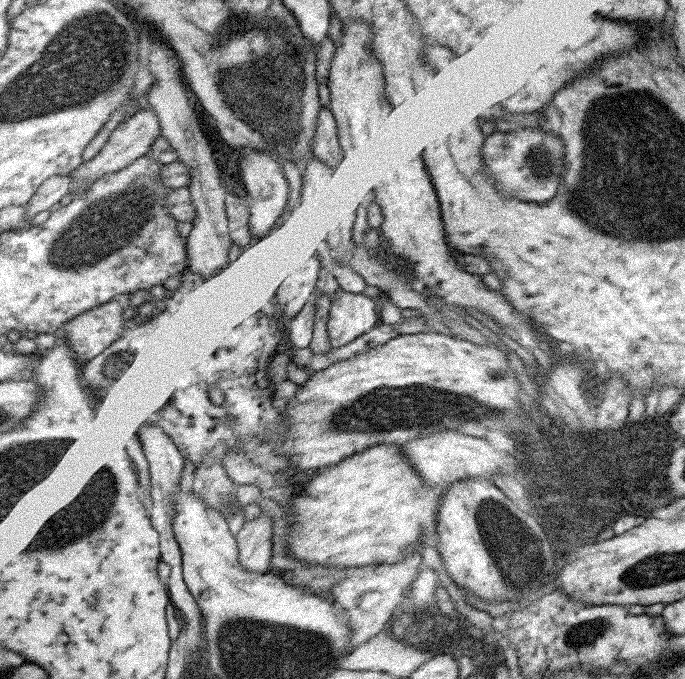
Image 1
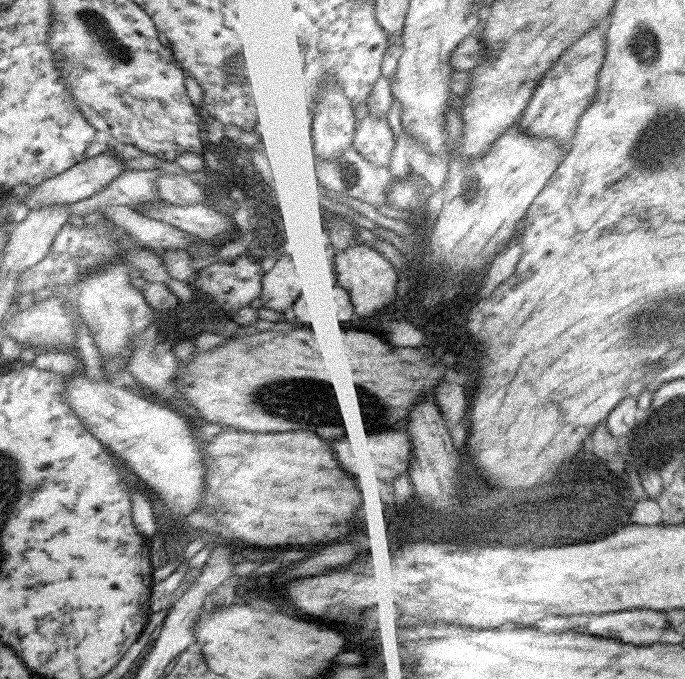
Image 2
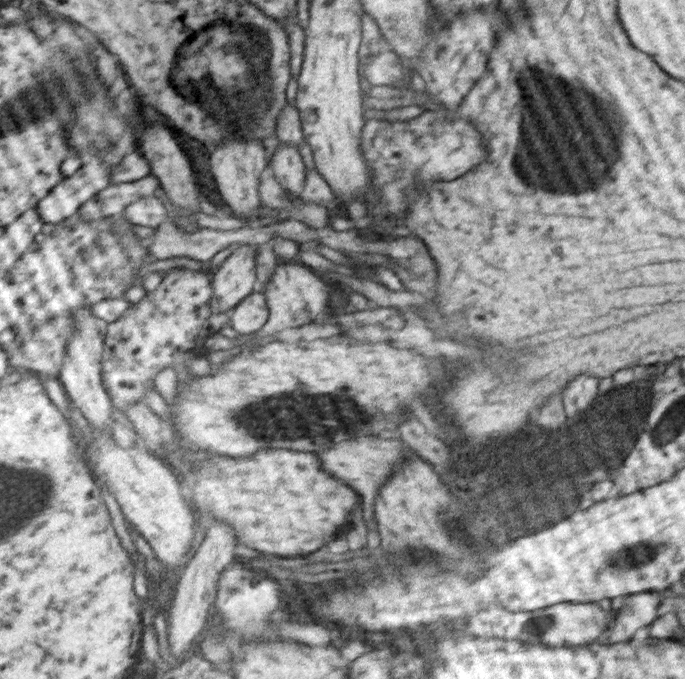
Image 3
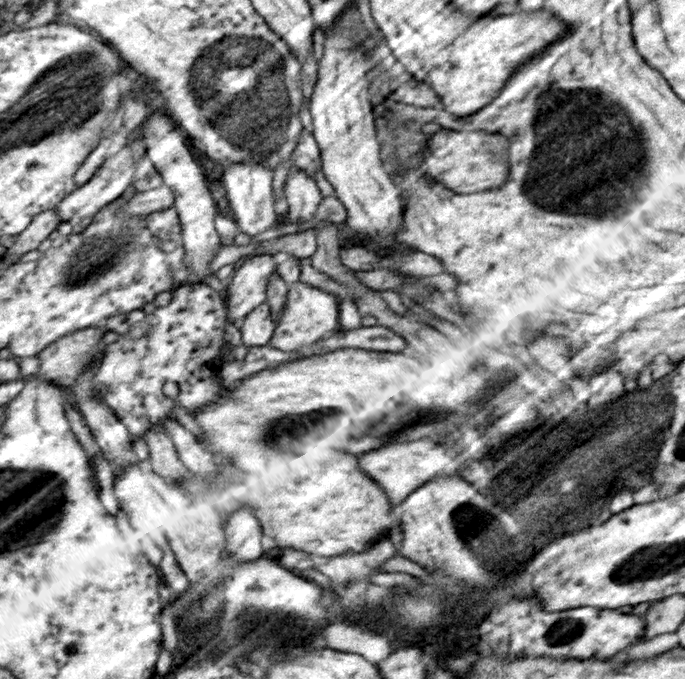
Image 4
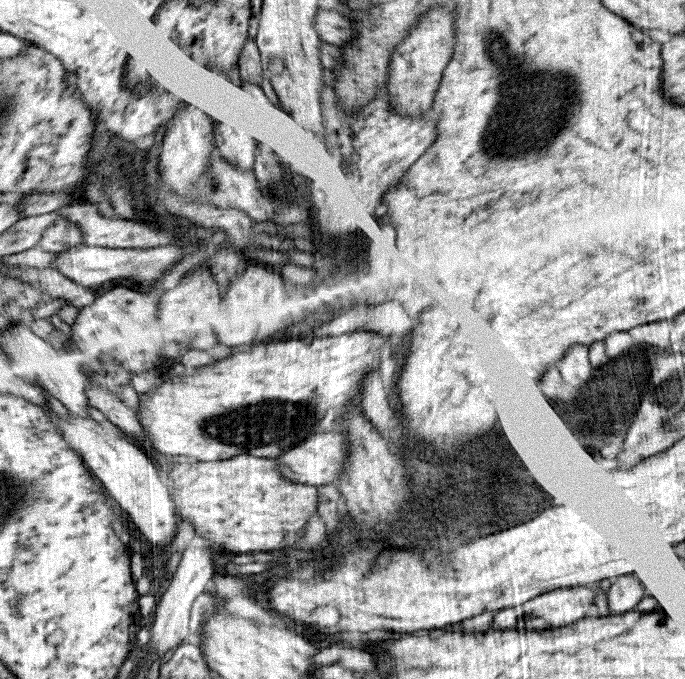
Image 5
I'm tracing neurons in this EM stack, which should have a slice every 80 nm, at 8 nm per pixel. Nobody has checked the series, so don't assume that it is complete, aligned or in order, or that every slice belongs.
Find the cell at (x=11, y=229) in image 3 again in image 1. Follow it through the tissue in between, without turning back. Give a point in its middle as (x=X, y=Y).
(x=52, y=191)

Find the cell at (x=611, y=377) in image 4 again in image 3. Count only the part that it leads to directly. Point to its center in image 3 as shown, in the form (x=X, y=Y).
(x=582, y=390)

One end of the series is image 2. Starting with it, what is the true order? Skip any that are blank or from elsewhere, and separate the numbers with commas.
2, 5, 3, 4, 1

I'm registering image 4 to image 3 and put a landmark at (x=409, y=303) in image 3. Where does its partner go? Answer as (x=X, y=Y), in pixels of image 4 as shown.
(x=418, y=318)

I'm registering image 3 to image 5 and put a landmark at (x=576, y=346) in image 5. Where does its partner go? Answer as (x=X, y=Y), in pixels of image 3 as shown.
(x=586, y=383)

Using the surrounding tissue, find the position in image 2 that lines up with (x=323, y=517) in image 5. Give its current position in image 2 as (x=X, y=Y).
(x=397, y=517)

